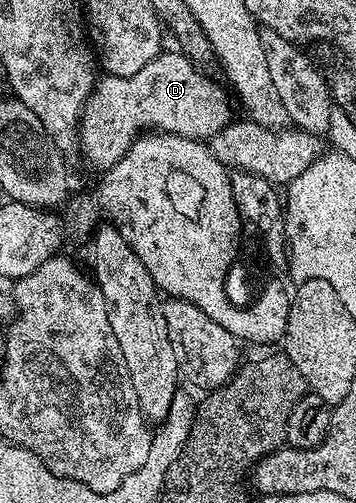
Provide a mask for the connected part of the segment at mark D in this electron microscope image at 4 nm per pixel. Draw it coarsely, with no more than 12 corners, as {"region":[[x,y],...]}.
{"region":[[180,51],[105,74],[79,117],[108,170],[142,134],[205,142],[230,93]]}

